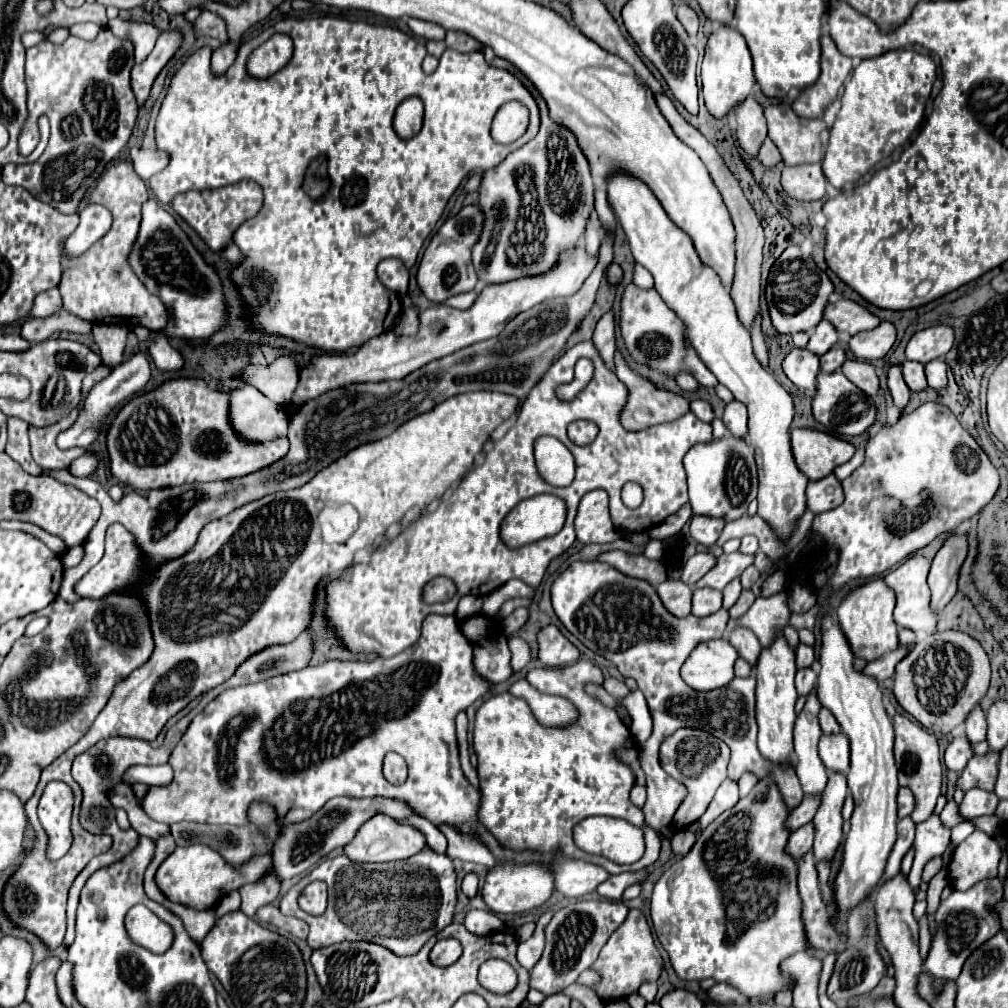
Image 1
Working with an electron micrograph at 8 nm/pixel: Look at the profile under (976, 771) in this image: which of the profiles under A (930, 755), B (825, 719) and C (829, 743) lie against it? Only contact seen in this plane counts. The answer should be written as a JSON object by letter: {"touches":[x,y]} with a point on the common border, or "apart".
{"A":"apart","B":"apart","C":"apart"}

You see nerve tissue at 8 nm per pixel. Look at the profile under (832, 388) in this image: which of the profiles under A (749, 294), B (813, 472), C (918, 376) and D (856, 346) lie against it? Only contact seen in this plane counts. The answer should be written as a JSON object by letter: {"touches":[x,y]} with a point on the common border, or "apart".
{"A":"apart","B":{"touches":[833,435]},"C":"apart","D":"apart"}

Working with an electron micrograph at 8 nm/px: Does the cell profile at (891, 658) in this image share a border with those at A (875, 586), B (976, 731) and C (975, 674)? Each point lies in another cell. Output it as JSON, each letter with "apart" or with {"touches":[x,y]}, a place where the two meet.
{"A":{"touches":[884,653]},"B":"apart","C":{"touches":[899,661]}}

